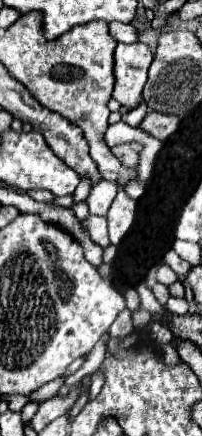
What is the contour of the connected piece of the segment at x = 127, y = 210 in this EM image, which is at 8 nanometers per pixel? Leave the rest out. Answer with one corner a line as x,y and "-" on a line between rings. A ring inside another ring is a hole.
118,191
108,215
108,231
110,231
110,243
120,243
120,239
128,233
136,219
136,201
130,199
124,191

